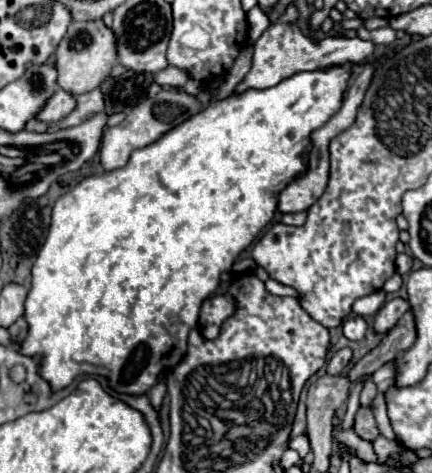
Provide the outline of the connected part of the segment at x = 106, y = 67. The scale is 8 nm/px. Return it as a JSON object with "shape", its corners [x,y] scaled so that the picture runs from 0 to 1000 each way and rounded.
{"shape":[[[171,44],[125,112],[125,142],[134,150],[130,175],[167,201],[190,201],[222,188],[255,159],[269,133],[273,116],[264,104],[264,70],[236,44]]]}

